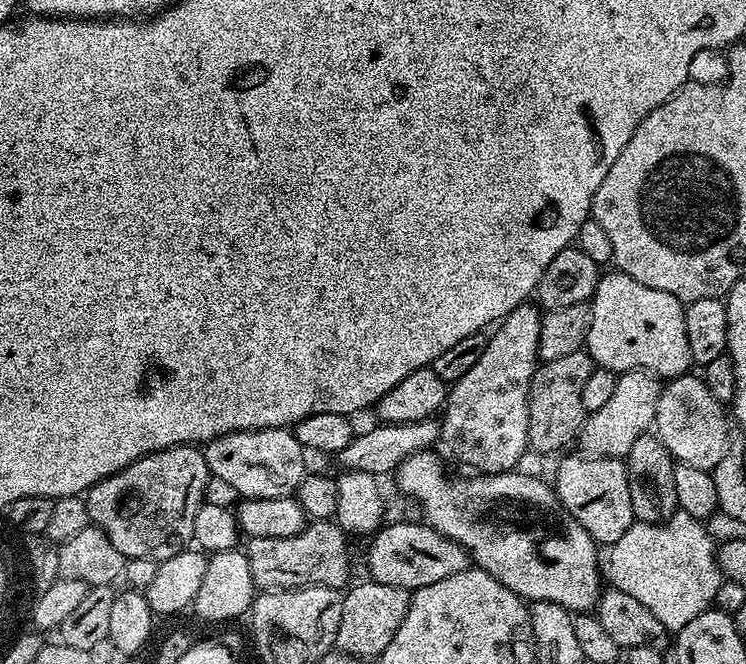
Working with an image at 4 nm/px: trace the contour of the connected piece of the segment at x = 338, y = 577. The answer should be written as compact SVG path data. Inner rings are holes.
M335 519L305 523L301 532L290 538L251 538L247 543L246 555L250 562L250 574L257 589L275 592L281 588L305 588L311 584L343 589L349 583L350 540L336 525Z

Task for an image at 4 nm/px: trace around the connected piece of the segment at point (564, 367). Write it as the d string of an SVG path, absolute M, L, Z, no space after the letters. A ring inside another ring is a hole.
M581 350L574 354L565 354L563 358L543 361L532 375L532 389L528 395L528 447L534 452L559 453L559 448L564 448L568 443L575 441L580 434L586 413L582 406L582 389L586 378L590 378L594 365L592 357L587 351Z

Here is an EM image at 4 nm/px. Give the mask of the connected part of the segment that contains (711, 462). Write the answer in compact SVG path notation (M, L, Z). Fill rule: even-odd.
M692 375L671 377L661 387L654 434L662 442L662 446L666 446L673 461L711 472L728 453L730 416L721 400L710 394L703 379L699 375Z

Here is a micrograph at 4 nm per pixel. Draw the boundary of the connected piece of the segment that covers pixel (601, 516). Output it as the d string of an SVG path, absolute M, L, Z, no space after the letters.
M575 454L561 459L554 473L556 496L562 506L590 534L597 545L607 546L618 542L634 523L630 506L630 482L625 461L611 456Z

